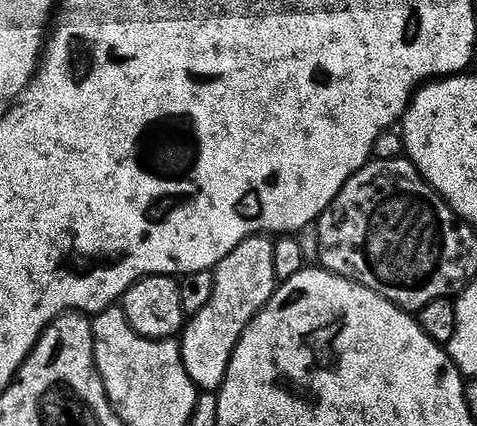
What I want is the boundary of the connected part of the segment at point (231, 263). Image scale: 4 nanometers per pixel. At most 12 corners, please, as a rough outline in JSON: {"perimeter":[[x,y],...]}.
{"perimeter":[[245,239],[180,336],[188,377],[222,386],[236,345],[280,286],[274,239]]}

